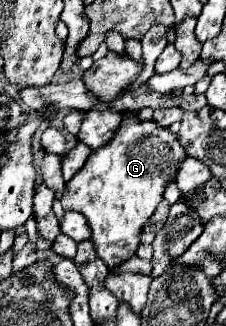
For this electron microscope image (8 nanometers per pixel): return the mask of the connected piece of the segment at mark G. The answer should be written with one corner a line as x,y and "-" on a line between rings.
125,111
113,141
91,151
83,169
65,185
63,209
79,211
87,217
93,231
91,241
107,267
113,269
135,255
141,225
161,203
165,185
175,179
185,157
187,153
175,133
155,121
141,121
133,111

